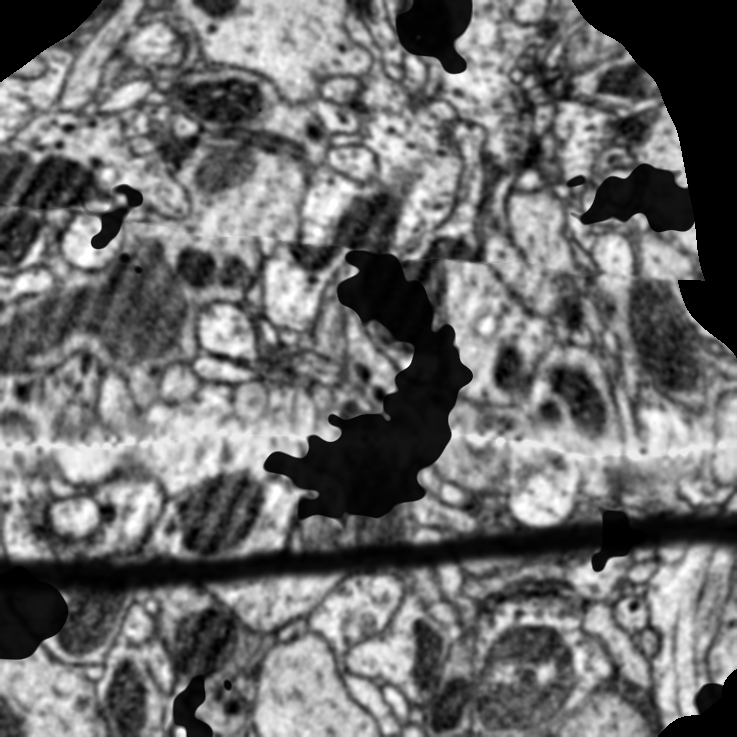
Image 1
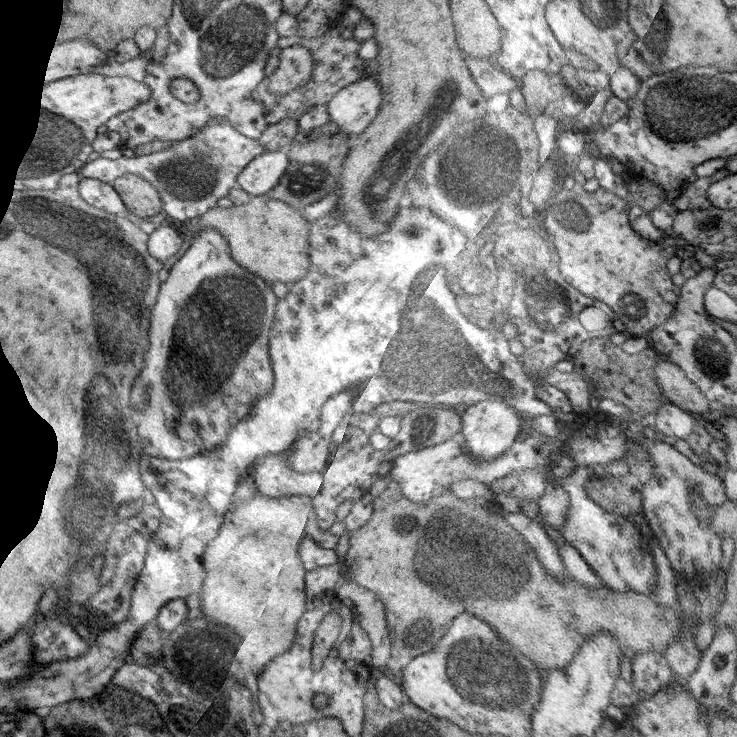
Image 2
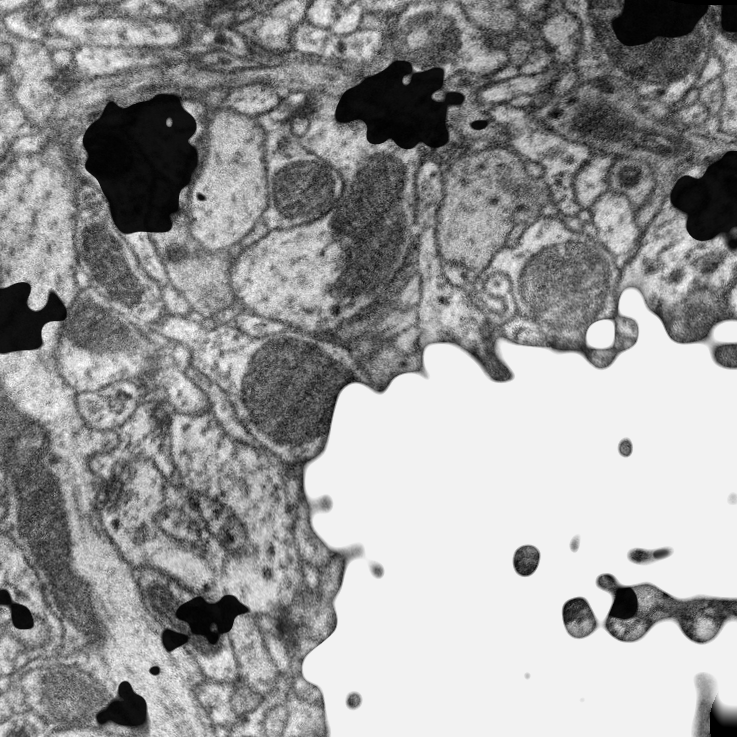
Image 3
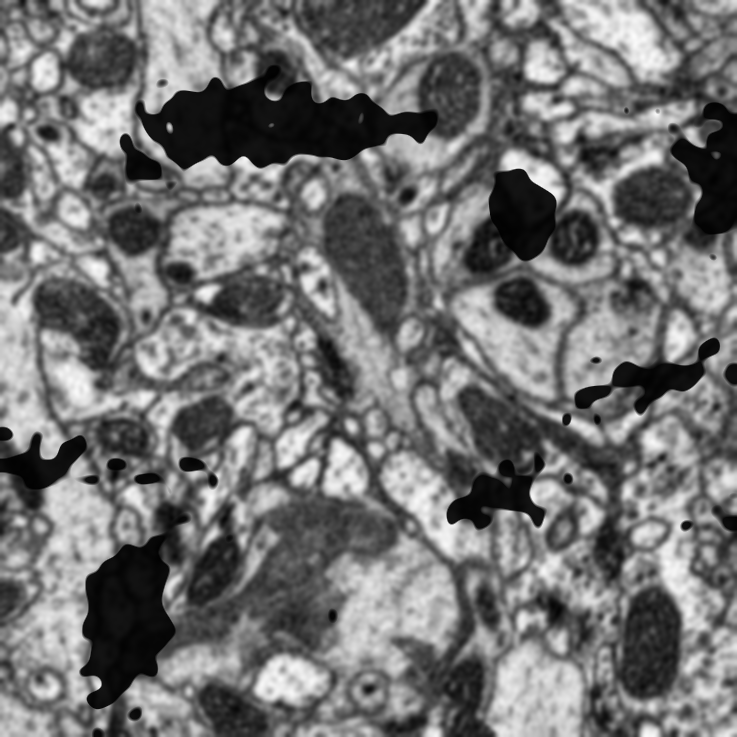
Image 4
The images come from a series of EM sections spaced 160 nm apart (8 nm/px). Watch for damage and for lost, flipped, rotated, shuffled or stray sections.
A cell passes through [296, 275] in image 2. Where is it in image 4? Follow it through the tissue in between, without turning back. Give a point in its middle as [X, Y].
[617, 340]

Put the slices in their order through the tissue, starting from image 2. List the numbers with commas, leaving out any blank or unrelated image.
2, 4, 1, 3

